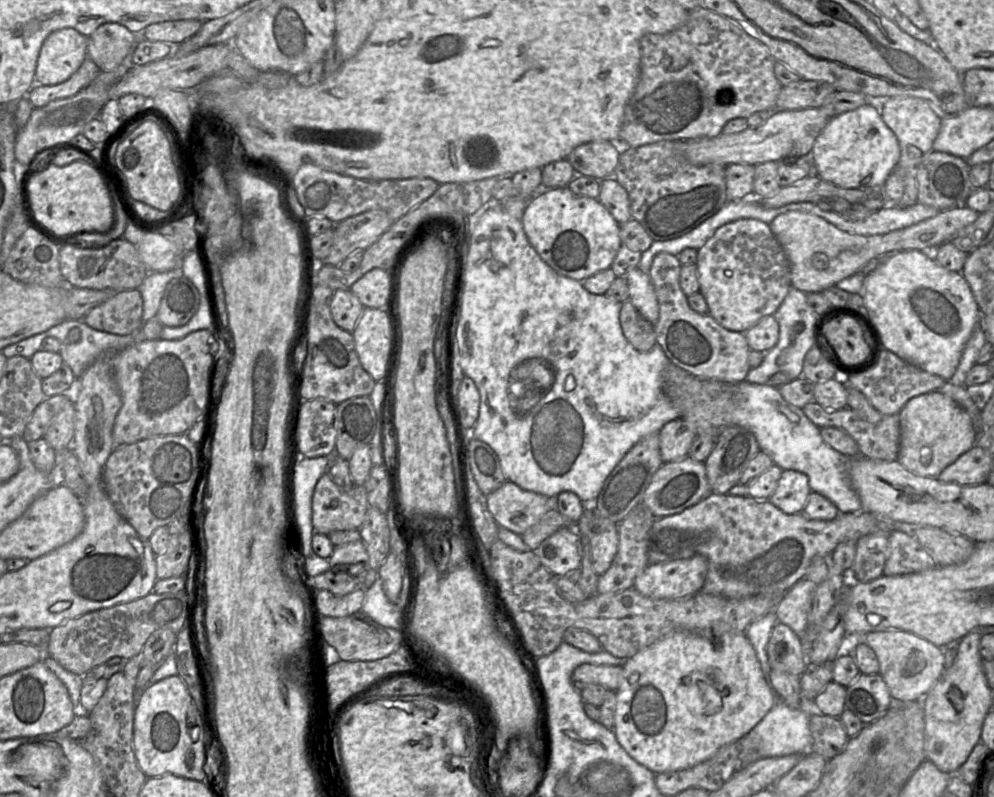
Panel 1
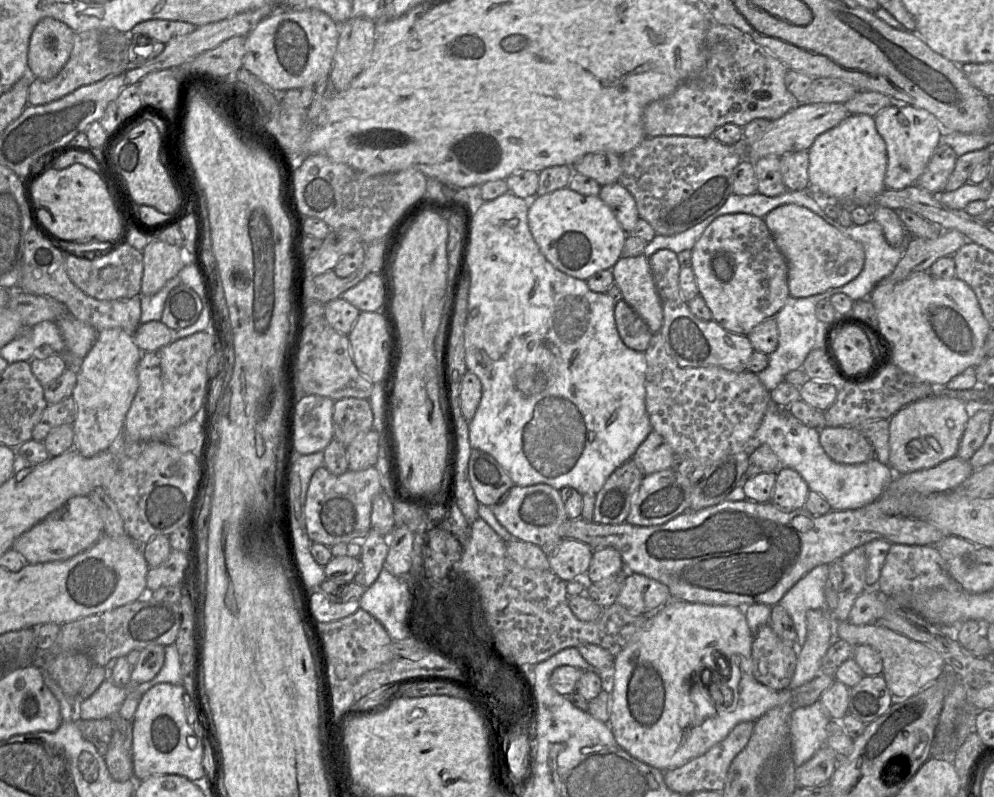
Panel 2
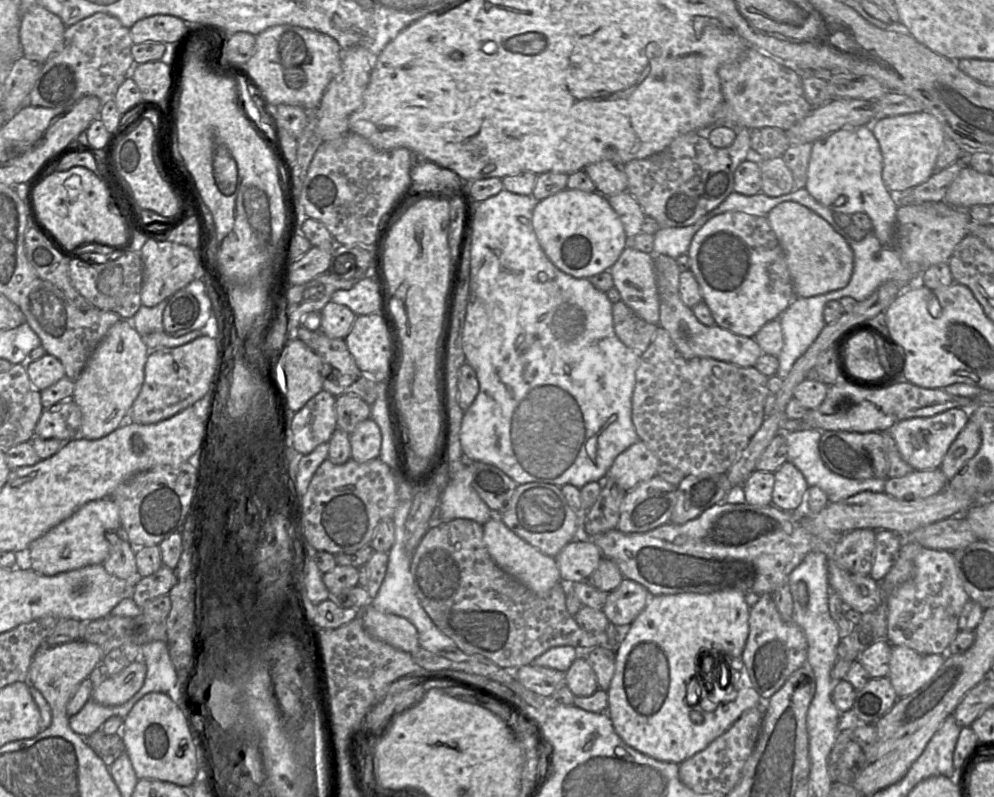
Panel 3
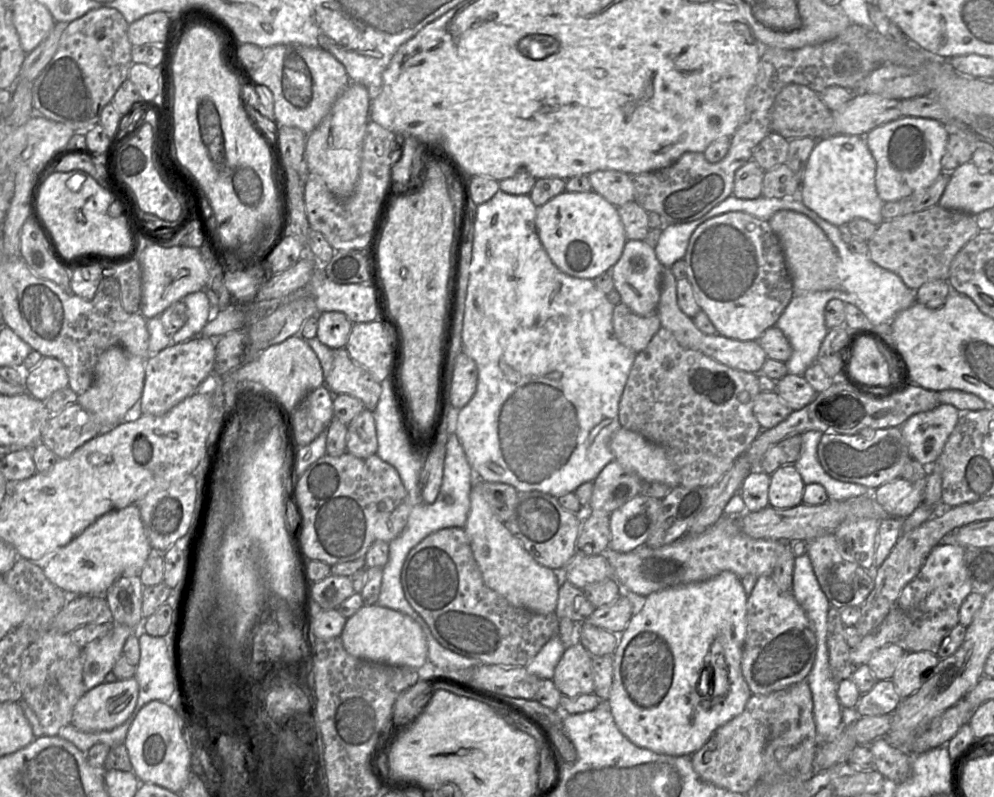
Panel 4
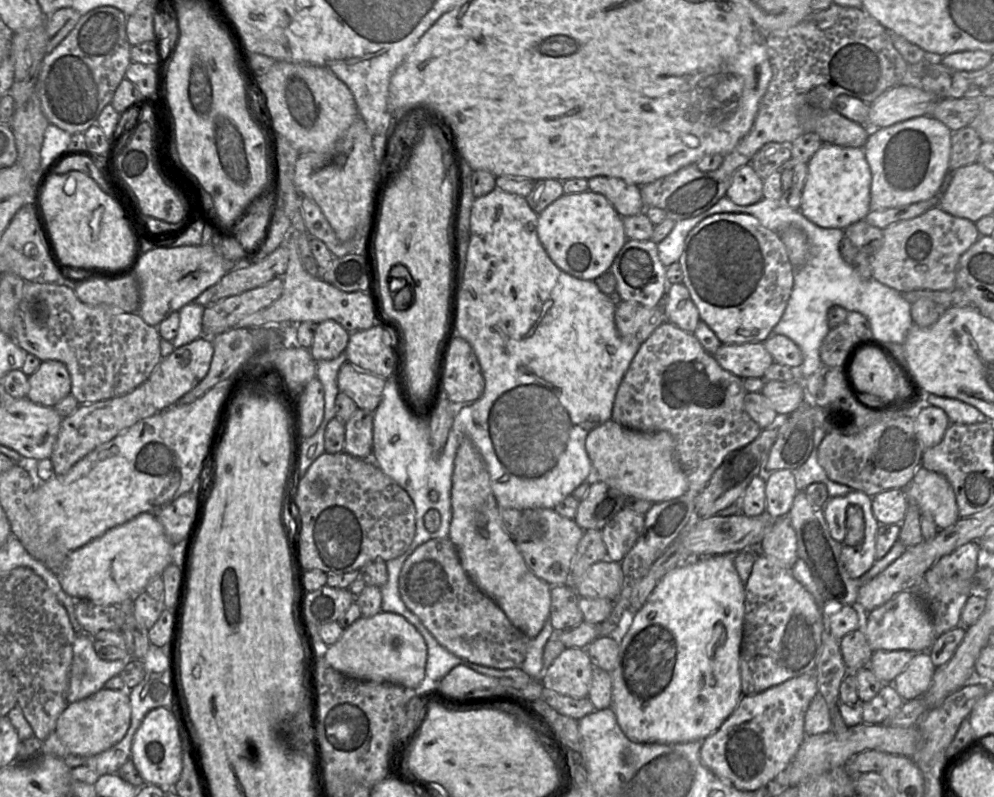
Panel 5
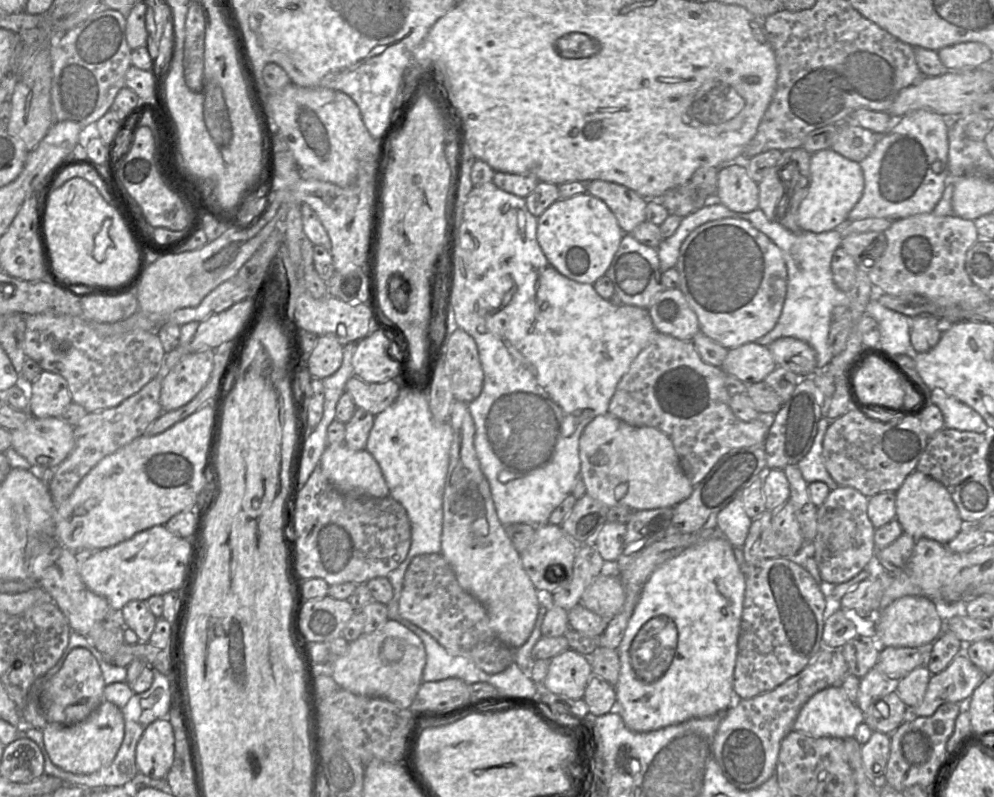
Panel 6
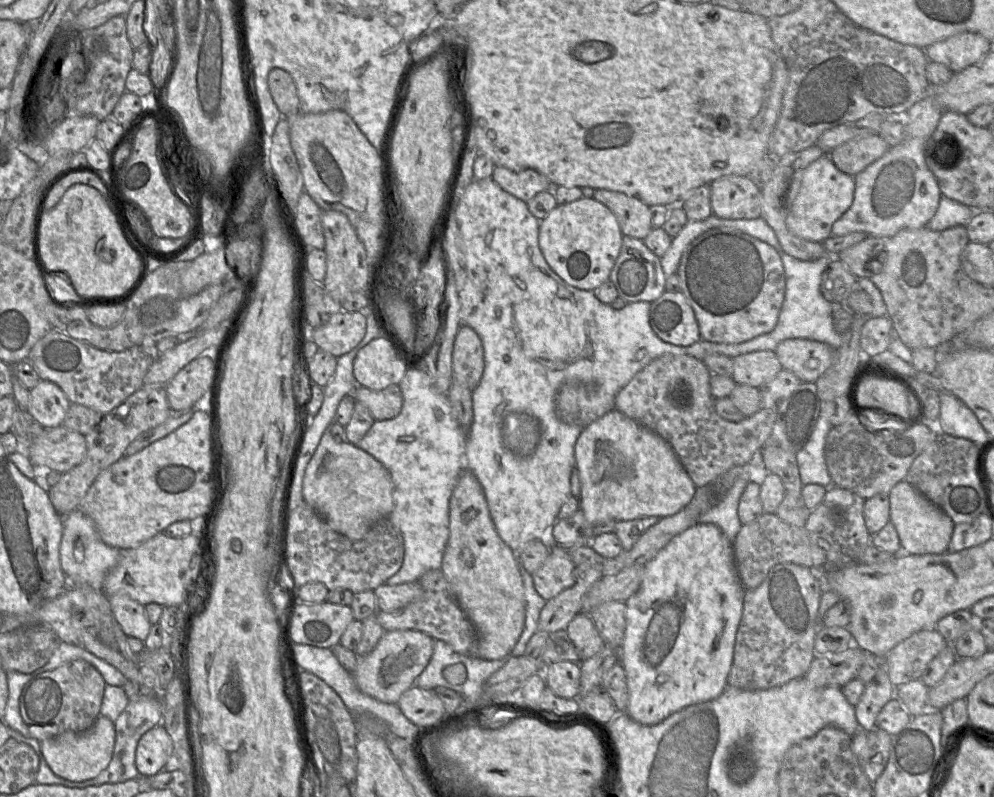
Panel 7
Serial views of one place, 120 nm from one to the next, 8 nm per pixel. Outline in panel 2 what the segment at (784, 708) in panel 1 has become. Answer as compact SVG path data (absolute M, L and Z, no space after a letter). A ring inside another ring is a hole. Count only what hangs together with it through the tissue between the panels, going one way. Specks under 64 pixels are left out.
M820 701L793 709L790 730L793 759L796 767L806 763L822 746L826 745L827 726L831 718Z

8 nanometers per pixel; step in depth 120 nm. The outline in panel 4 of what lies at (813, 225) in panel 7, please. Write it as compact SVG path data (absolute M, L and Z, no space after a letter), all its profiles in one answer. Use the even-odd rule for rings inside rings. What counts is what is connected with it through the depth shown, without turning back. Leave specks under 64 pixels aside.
M845 134L826 136L817 141L810 153L799 190L799 198L807 208L835 226L848 224L857 218L879 226L884 221L881 214L884 202L877 193L875 175L876 161L863 136Z

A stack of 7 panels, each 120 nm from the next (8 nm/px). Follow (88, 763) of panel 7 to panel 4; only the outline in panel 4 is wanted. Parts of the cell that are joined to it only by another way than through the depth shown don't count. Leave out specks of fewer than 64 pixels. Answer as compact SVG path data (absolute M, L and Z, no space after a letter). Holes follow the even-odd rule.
M135 677L103 682L78 700L70 724L85 732L111 731L133 713L138 691Z

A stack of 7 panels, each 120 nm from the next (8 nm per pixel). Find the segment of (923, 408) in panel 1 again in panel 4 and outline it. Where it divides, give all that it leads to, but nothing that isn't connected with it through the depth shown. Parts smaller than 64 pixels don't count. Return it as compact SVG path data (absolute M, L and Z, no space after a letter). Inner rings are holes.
M950 404L912 415L900 427L912 459L931 467L955 428L961 412Z

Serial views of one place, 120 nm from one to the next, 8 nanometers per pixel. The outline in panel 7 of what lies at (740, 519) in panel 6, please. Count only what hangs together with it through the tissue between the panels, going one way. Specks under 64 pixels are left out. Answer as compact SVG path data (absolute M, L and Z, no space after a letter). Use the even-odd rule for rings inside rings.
M745 478L737 479L726 497L698 518L699 523L711 523L718 526L733 542L733 547L734 540L742 527L738 516L738 505L749 481L750 479Z

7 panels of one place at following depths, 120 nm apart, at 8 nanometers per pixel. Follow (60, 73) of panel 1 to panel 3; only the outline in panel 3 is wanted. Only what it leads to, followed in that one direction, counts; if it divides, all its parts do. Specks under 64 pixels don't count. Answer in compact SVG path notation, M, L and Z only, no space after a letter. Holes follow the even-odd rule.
M31 6L20 18L23 56L43 64L61 45L65 29L58 16L42 6Z

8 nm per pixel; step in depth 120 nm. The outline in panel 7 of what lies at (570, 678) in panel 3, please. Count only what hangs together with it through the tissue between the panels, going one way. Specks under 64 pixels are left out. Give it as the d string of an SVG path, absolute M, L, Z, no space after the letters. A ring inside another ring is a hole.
M562 660L544 666L543 676L546 686L555 695L566 699L580 696L580 662Z

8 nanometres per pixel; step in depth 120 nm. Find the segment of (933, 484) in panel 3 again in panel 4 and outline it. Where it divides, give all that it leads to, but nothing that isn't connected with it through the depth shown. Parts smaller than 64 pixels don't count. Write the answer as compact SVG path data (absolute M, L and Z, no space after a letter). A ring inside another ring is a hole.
M901 477L872 491L874 499L890 517L905 519L923 503L926 480L915 483Z

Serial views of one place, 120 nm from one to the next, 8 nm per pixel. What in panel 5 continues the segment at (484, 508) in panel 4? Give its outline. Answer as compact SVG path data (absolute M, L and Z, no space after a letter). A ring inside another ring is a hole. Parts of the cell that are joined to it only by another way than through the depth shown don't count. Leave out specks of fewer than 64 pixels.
M464 435L454 461L450 499L452 519L448 538L457 550L464 571L477 588L496 602L516 628L534 639L549 618L552 587L530 571L512 536L504 530L486 463L470 438Z

